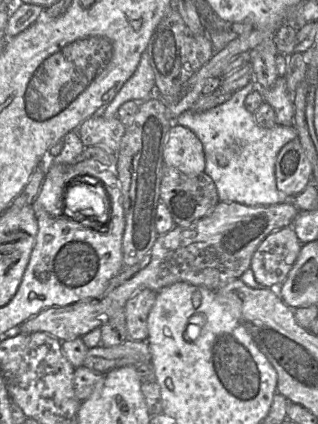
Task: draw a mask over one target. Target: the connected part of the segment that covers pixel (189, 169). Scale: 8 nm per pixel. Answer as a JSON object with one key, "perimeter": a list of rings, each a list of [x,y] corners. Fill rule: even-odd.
{"perimeter":[[[173,123],[163,150],[164,164],[182,173],[195,176],[205,170],[205,153],[196,134],[182,125]]]}

